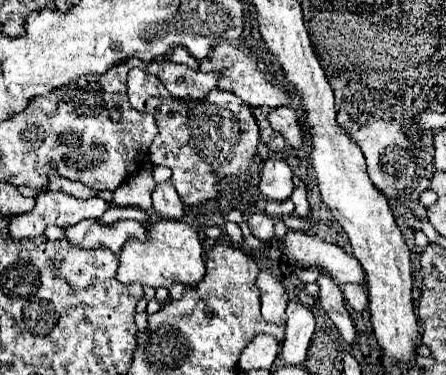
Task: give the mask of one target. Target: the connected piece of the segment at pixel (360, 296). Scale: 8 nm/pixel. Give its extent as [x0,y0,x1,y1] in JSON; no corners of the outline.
[343,285,369,311]

